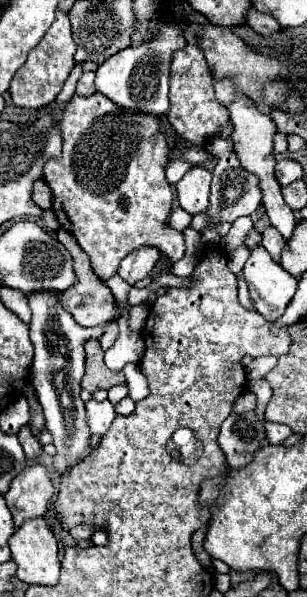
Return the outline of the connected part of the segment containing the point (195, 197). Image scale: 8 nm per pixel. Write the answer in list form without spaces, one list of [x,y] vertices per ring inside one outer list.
[[[203,167],[189,169],[183,175],[183,179],[175,185],[179,205],[191,215],[203,213],[209,203],[209,185],[211,185],[211,171]]]

